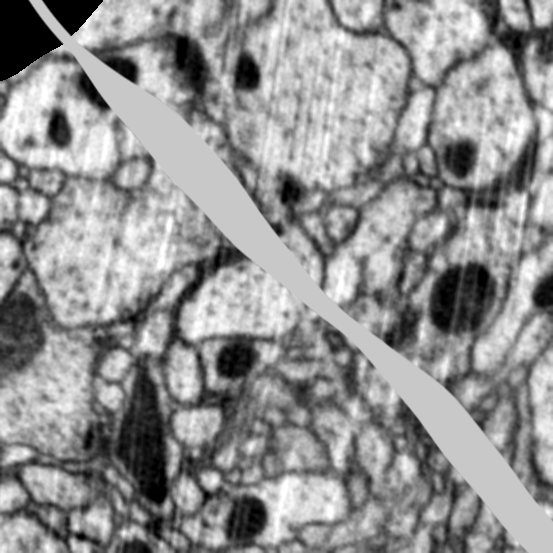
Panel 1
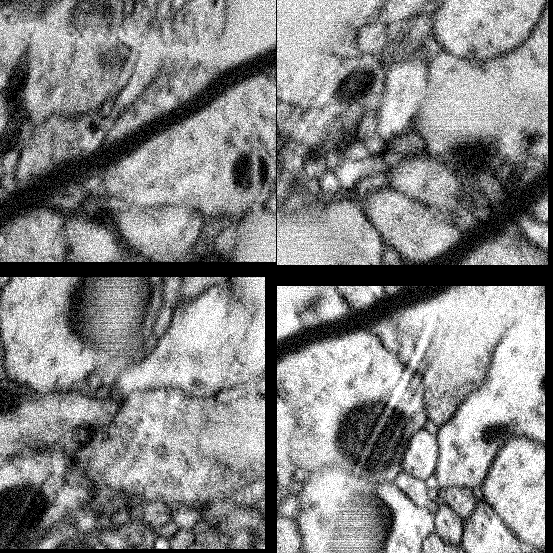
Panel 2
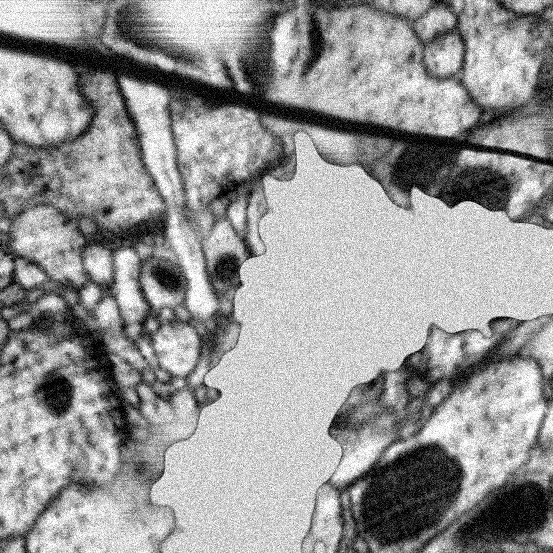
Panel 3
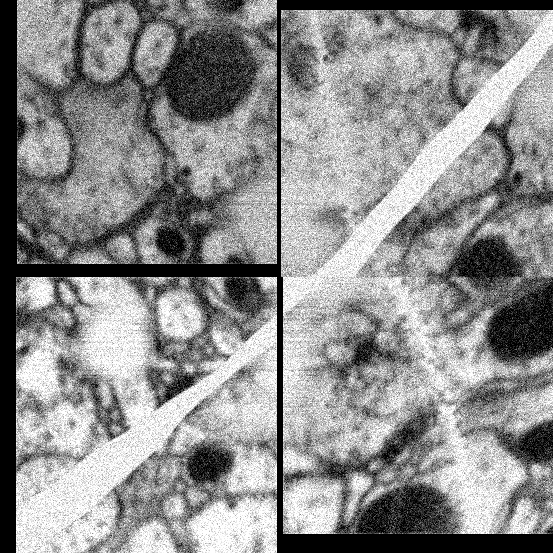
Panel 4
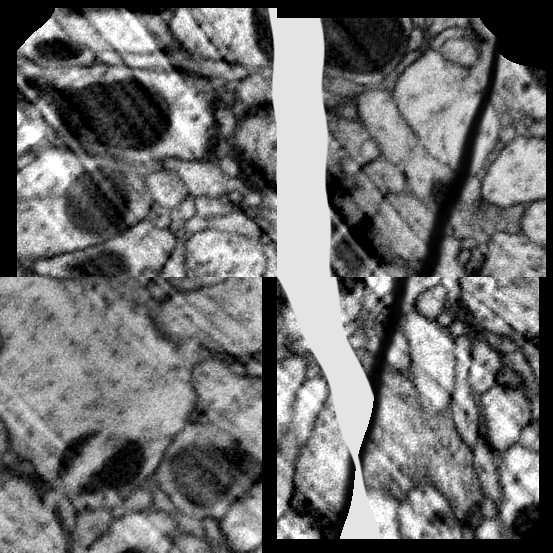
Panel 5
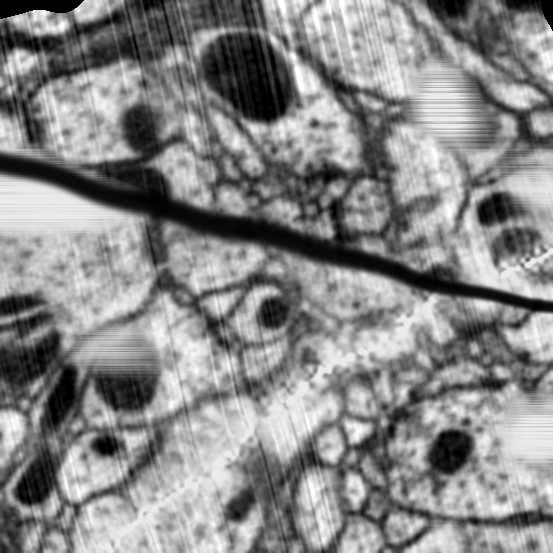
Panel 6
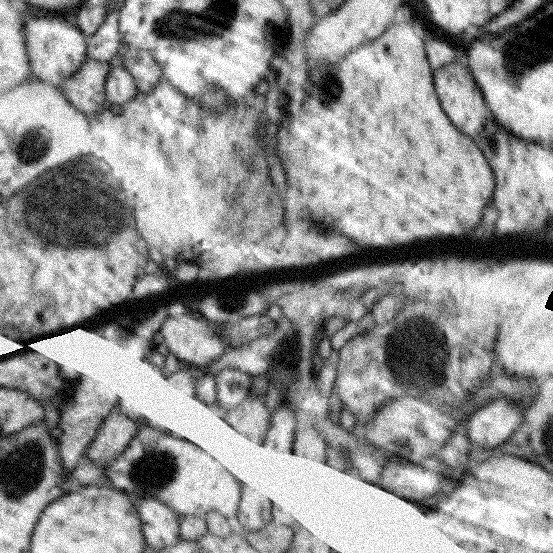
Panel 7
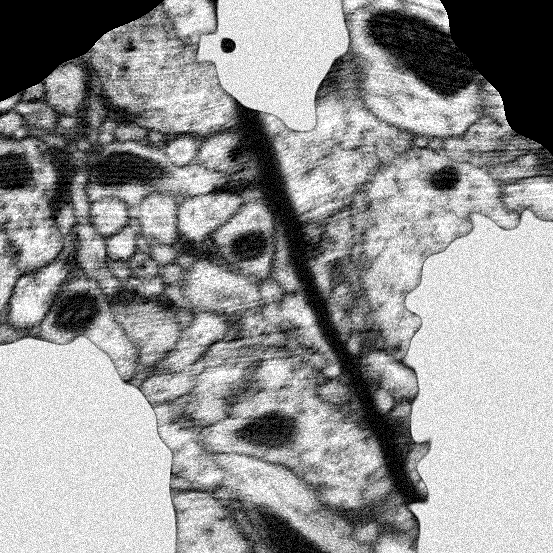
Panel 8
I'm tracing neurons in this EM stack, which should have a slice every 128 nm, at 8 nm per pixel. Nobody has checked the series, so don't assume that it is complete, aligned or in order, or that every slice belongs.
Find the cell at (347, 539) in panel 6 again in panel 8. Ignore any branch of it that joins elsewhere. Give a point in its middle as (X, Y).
(65, 85)

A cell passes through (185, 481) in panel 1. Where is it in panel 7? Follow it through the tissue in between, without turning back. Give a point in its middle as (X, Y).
(118, 430)

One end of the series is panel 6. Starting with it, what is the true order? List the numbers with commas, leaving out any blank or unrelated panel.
6, 3, 5, 4, 2, 8, 1, 7

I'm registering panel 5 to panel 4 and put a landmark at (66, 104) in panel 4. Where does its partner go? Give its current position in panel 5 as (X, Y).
(375, 495)

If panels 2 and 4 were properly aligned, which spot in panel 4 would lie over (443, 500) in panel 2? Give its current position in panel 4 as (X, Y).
(134, 5)

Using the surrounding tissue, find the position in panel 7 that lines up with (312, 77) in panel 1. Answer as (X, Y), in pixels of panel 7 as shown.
(385, 123)

